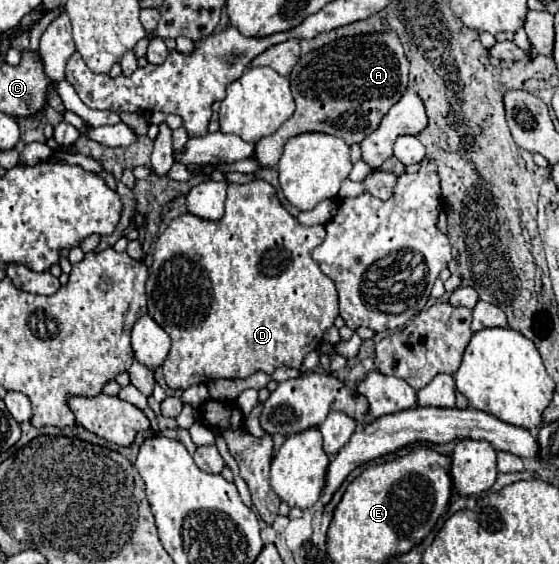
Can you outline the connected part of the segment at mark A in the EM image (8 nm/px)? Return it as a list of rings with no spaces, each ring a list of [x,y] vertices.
[[[392,30],[338,38],[304,54],[290,74],[296,112],[272,136],[256,142],[254,158],[262,166],[276,166],[284,142],[304,132],[324,132],[344,138],[350,146],[360,144],[380,126],[386,110],[390,110],[390,106],[394,106],[394,102],[406,92],[408,68],[410,62],[404,54],[402,42]]]

